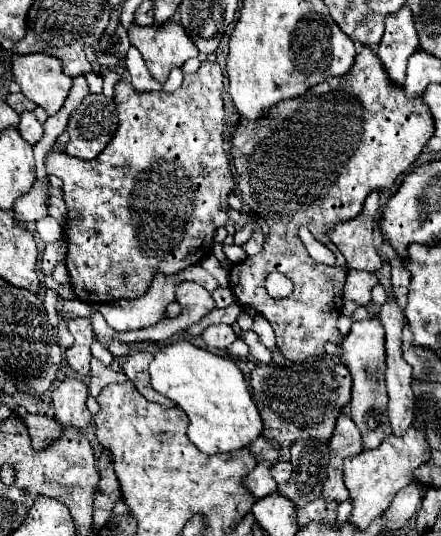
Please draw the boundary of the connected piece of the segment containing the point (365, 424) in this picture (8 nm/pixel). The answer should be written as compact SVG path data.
M370 303L366 307L372 319L352 323L348 337L342 341L342 355L346 359L346 367L352 375L352 401L350 401L350 417L362 433L364 449L378 447L386 435L392 433L388 421L388 395L384 385L384 369L386 369L386 351L384 351L384 327L378 319L380 305Z

